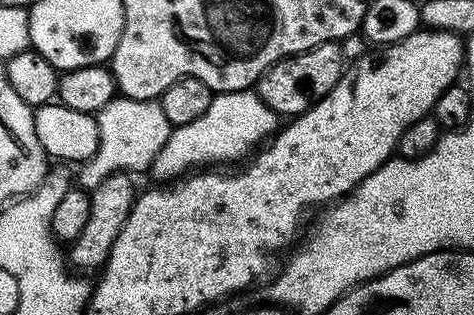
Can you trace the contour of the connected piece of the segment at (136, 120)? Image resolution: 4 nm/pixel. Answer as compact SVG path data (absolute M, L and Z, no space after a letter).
M120 96L113 98L95 116L99 124L99 148L95 148L95 156L80 163L76 185L90 192L107 176L113 173L134 172L133 170L148 171L153 165L155 156L167 144L171 129L160 101L131 100Z

